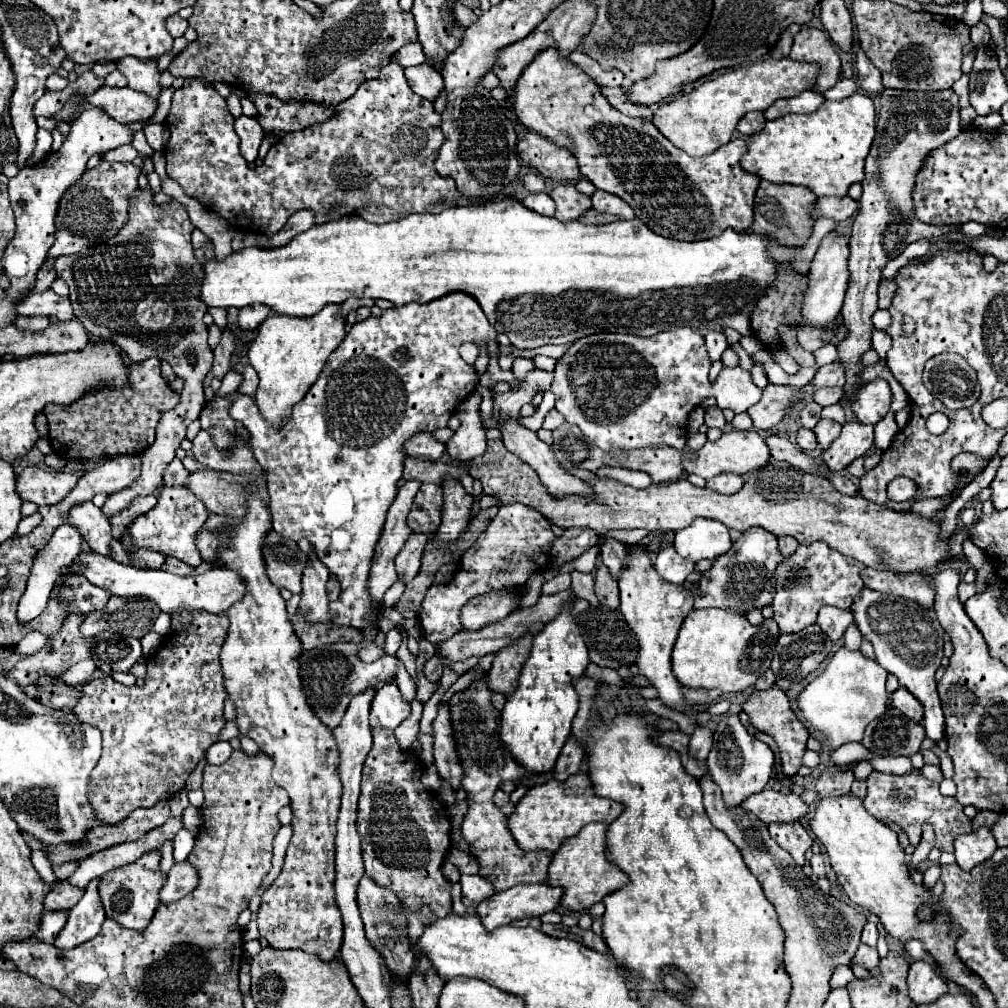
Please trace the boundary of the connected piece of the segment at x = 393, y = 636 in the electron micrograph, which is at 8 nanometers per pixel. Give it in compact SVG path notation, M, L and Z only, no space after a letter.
M393 627L393 629L387 633L387 637L385 637L385 653L395 655L397 649L399 649L399 645L401 645L401 633L399 633L397 627Z

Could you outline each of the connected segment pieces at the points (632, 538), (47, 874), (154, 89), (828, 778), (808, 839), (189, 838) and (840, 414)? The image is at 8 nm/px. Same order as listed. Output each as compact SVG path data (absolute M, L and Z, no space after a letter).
M644 529L611 530L604 535L602 539L607 539L610 537L627 545L635 545L649 534L649 531Z
M33 849L31 851L31 861L33 861L33 867L41 873L41 877L47 881L47 883L53 883L55 881L55 875L51 871L51 861L49 861L49 855L45 853L45 849Z
M123 57L117 61L117 69L127 77L127 85L135 91L151 93L151 97L159 97L159 77L155 59L137 59L137 57Z
M829 767L817 779L815 789L817 789L819 797L825 797L825 795L845 795L845 793L849 793L853 779L855 777L853 777L851 769L841 771L839 767Z
M769 823L769 833L785 851L791 853L799 867L805 865L805 855L813 845L813 837L801 823Z
M181 829L181 831L175 835L175 839L173 839L173 847L175 847L173 857L175 857L177 863L187 861L189 853L191 853L191 849L193 849L193 841L195 841L195 835L189 833L187 829Z
M839 403L824 407L821 411L821 418L832 418L841 425L846 423L844 410Z

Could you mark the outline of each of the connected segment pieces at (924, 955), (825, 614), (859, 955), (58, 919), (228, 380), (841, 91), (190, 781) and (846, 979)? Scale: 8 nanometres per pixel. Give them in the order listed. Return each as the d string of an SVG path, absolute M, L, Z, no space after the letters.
M909 939L905 943L905 951L911 955L911 959L923 959L923 961L931 963L933 967L937 967L937 961L933 959L933 955L929 951L925 951L925 947L923 947L923 943L919 939Z
M821 607L817 625L821 631L825 631L833 641L839 641L845 633L845 629L853 623L853 613L839 609L839 607Z
M859 945L855 957L851 959L851 965L865 965L865 969L875 969L877 967L877 961L879 961L879 955L877 955L877 949L875 947L867 947L867 945Z
M45 911L39 921L37 931L33 933L33 939L43 941L43 943L53 943L59 931L65 927L65 921L67 921L67 911L61 911L61 913Z
M227 373L225 377L223 377L223 381L221 381L221 387L213 393L213 399L215 397L227 397L229 393L233 393L233 391L237 391L237 387L239 387L239 383L241 383L241 373Z
M839 79L839 81L837 81L837 85L835 85L835 87L831 87L829 91L825 91L823 95L825 95L827 99L843 99L843 97L851 95L855 89L857 89L855 79Z
M201 761L201 763L193 769L193 773L187 777L187 783L185 783L185 789L187 789L187 791L201 787L201 773L203 773L203 767L205 767L205 761Z
M839 965L839 967L833 971L833 975L831 975L831 987L845 987L845 985L849 985L853 979L855 979L855 975L853 975L851 967L849 967L849 965Z

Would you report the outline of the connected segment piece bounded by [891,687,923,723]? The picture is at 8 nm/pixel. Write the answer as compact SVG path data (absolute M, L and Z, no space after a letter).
M899 687L893 695L891 695L891 705L897 707L903 715L907 715L909 719L913 721L921 721L923 717L923 709L921 709L921 703L905 689L905 687Z

